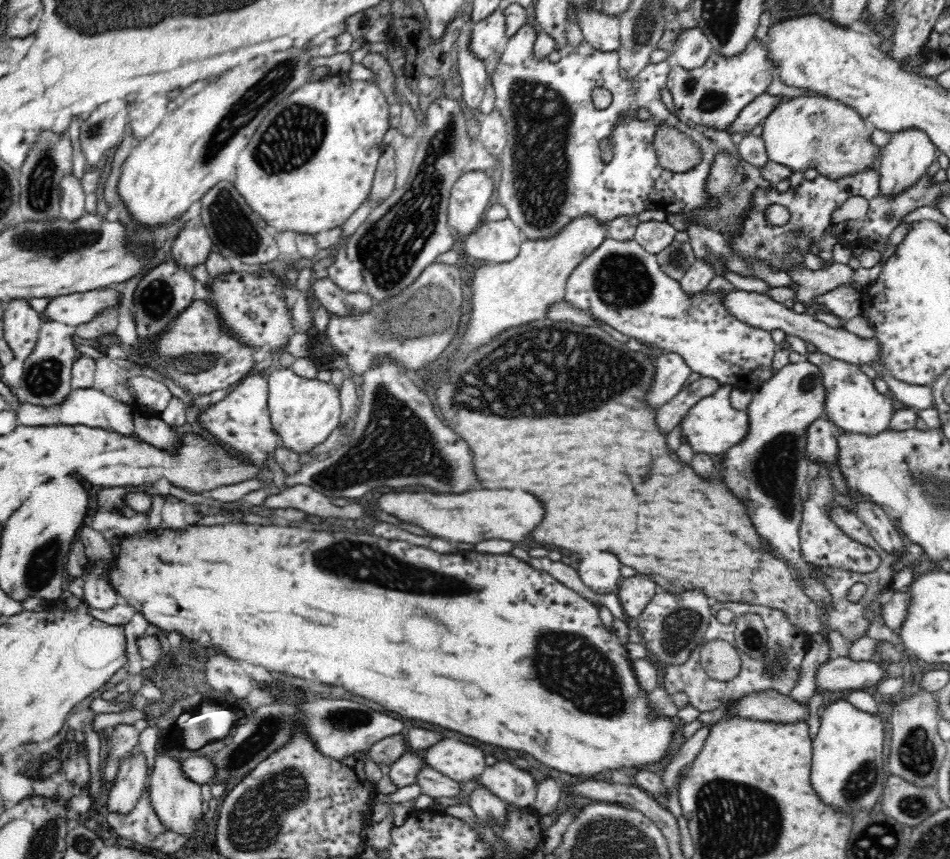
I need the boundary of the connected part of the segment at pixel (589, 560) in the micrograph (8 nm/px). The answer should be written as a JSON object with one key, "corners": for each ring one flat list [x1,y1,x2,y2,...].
{"corners":[[596,552,581,558,578,564,578,577,594,593,614,593,620,578,620,561,610,552]]}

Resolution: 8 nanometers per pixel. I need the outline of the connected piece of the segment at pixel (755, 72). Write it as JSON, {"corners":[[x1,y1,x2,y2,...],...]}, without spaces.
{"corners":[[752,39,751,43,736,56,722,57,713,51,708,60,700,67,694,70,682,69,680,66,672,65,669,75,667,76,667,89,672,96,674,108,684,120,692,120,696,124,708,126,718,130,726,130,730,122,740,114,740,110,750,104,754,98,758,98,766,92,772,79,776,78,772,59,768,59,768,51,764,49,762,41]]}

